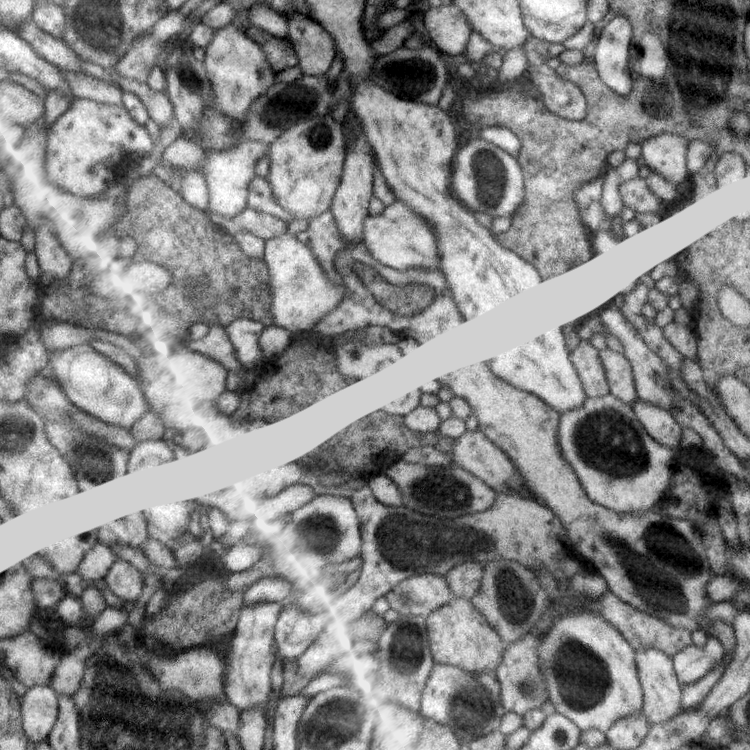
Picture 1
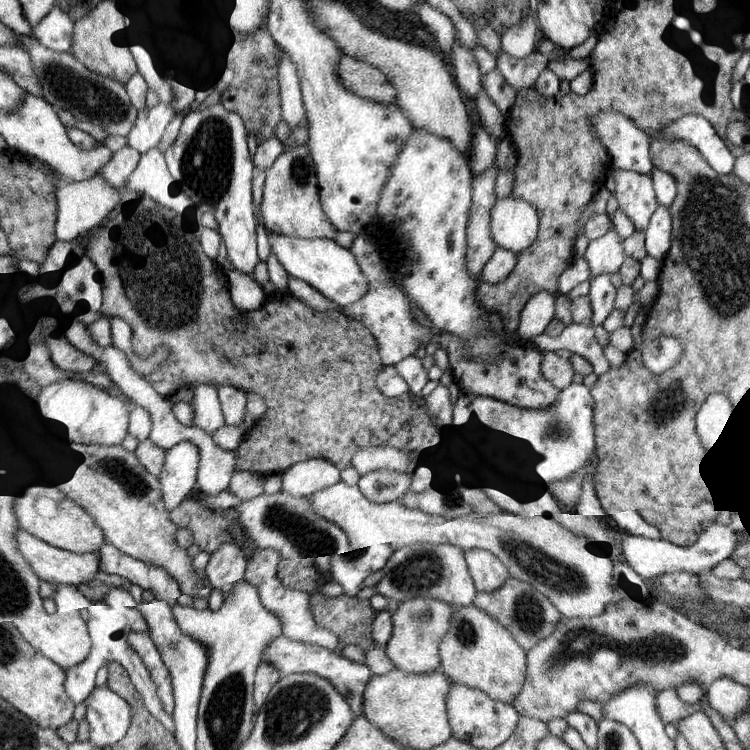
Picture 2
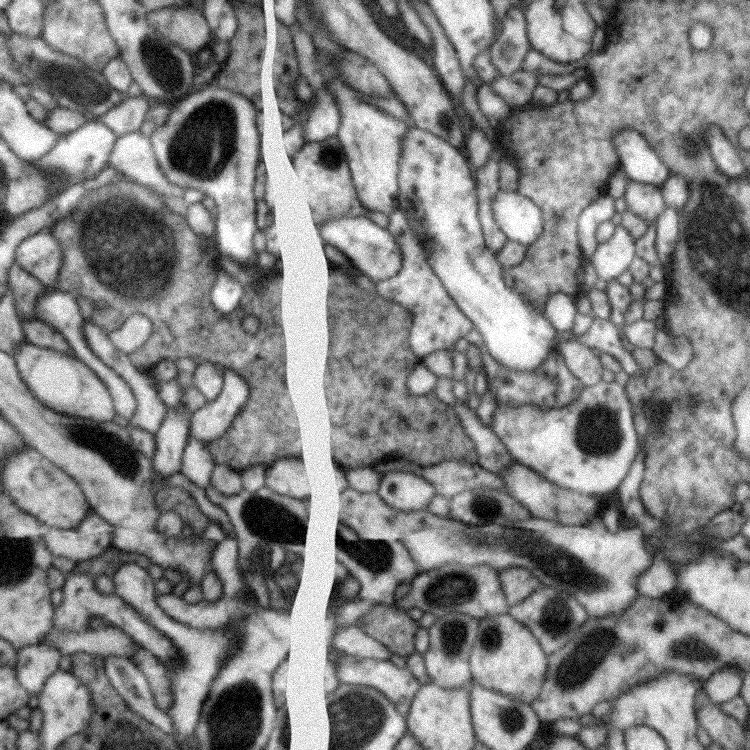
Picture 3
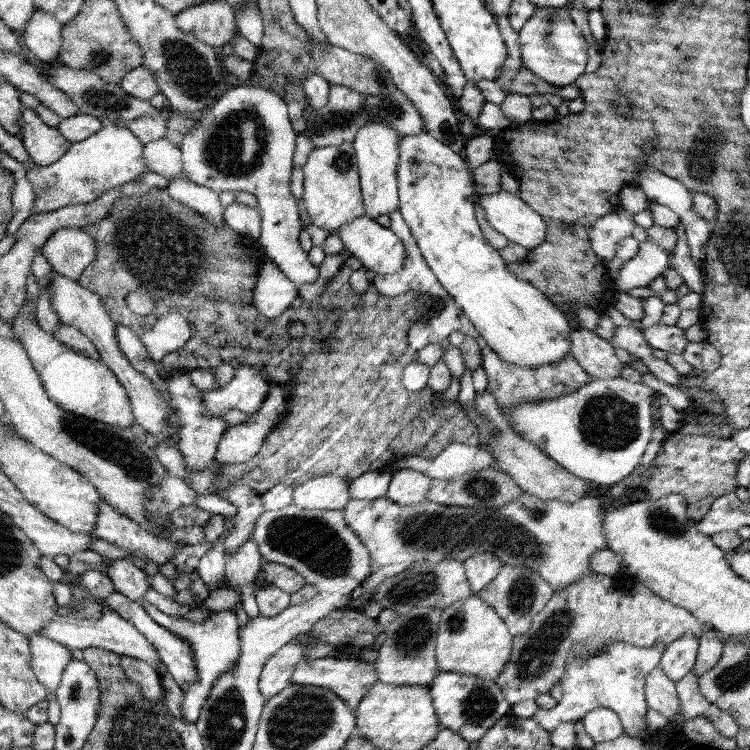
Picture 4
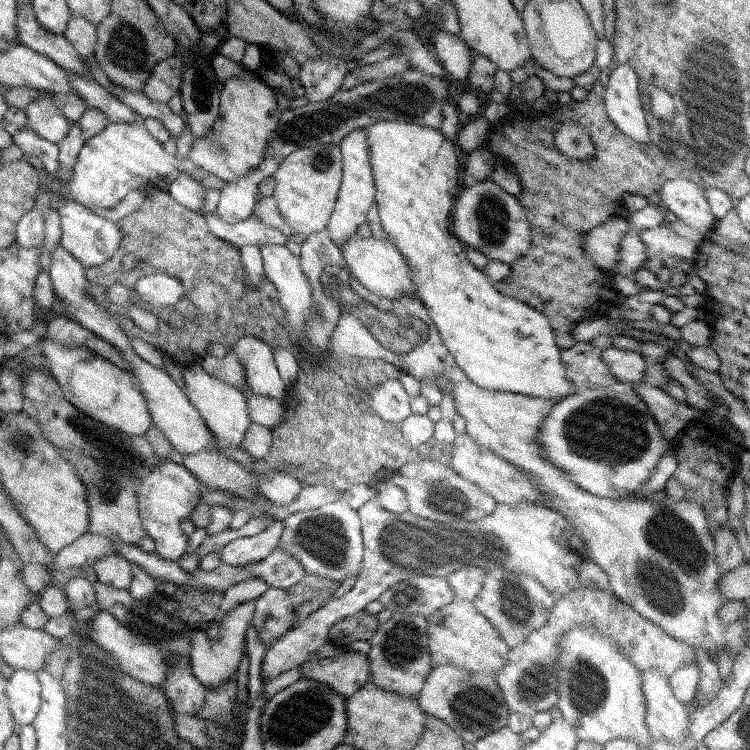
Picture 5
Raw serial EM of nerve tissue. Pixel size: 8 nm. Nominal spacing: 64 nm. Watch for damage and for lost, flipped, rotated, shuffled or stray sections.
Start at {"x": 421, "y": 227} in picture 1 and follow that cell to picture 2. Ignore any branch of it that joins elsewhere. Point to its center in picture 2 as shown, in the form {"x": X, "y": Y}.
{"x": 329, "y": 270}

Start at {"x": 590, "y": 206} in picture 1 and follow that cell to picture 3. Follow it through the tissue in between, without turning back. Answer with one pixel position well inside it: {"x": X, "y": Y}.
{"x": 602, "y": 208}

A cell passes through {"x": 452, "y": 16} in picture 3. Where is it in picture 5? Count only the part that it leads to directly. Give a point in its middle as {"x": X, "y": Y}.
{"x": 490, "y": 25}

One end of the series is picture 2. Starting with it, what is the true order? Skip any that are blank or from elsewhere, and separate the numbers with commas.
2, 3, 4, 5, 1

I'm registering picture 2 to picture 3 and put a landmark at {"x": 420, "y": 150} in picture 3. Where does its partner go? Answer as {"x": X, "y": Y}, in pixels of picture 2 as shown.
{"x": 411, "y": 150}

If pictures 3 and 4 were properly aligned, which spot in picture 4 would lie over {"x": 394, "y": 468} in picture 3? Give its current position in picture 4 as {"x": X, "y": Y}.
{"x": 400, "y": 468}

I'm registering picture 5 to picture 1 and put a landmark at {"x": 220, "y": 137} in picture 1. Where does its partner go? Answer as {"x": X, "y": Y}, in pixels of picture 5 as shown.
{"x": 229, "y": 159}

